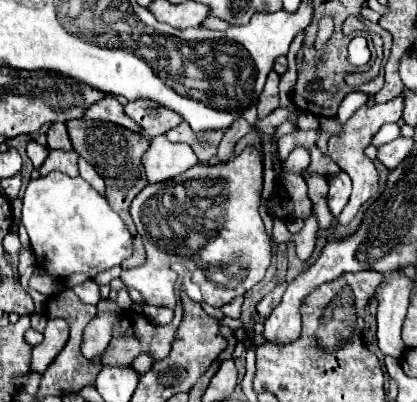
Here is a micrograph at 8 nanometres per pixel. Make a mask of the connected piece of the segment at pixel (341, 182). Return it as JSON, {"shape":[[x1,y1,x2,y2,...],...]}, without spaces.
{"shape":[[338,172,338,174,328,174,328,186,330,186,328,206,330,206,330,212,338,216,350,198,352,182,346,172]]}

